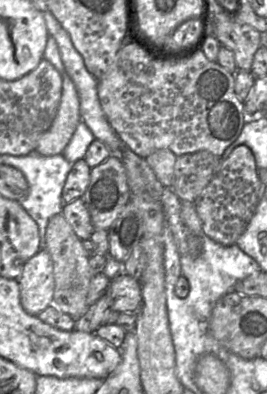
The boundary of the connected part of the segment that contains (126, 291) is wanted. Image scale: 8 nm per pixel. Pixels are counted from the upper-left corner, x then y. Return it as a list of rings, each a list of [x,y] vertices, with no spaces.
[[[120,273],[111,280],[108,290],[111,309],[120,313],[137,313],[142,301],[140,280]]]

